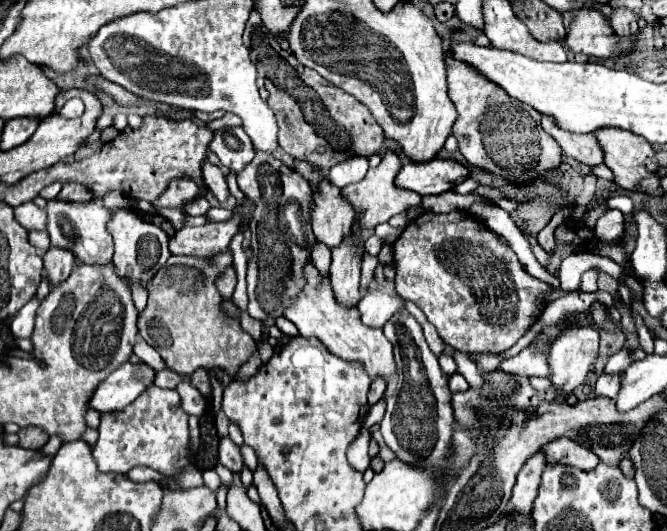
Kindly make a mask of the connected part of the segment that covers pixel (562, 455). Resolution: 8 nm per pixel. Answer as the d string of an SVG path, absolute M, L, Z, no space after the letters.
M556 438L550 444L544 444L542 450L548 456L548 464L562 462L578 466L582 470L594 470L600 464L600 458L594 452L590 452L588 448L570 438Z

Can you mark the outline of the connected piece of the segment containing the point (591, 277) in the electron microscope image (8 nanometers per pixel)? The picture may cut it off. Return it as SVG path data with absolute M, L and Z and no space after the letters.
M590 268L588 272L584 272L584 278L582 278L582 284L580 284L580 290L582 292L594 292L594 286L598 282L598 268Z

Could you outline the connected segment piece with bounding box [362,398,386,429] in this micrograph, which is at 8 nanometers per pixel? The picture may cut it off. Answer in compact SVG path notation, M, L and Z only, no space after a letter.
M382 398L379 402L370 406L362 426L370 429L373 425L379 424L384 417L385 411L386 402L385 399Z

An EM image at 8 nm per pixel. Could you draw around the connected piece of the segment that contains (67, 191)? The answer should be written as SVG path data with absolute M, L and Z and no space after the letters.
M68 180L58 196L64 196L64 200L90 200L92 198L90 188L86 188L80 182L74 182L74 180Z

